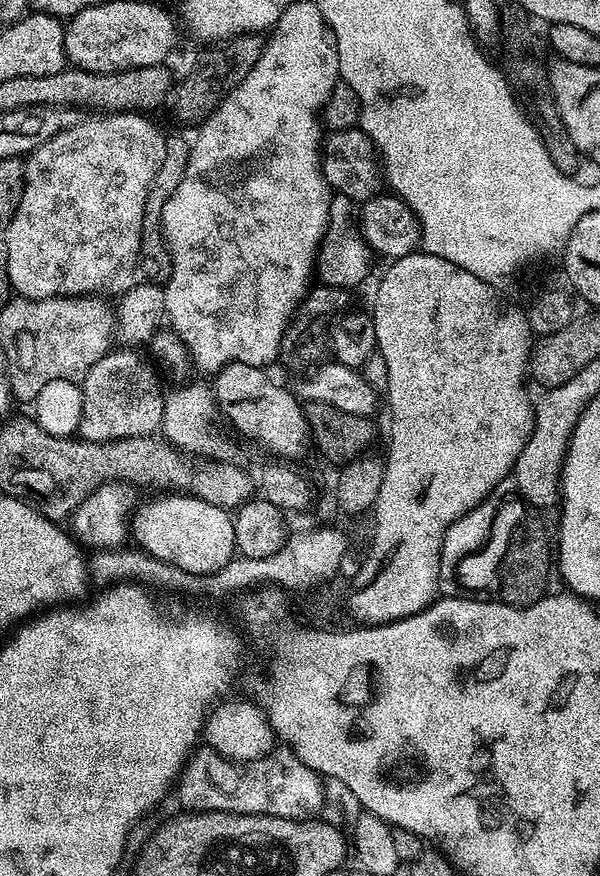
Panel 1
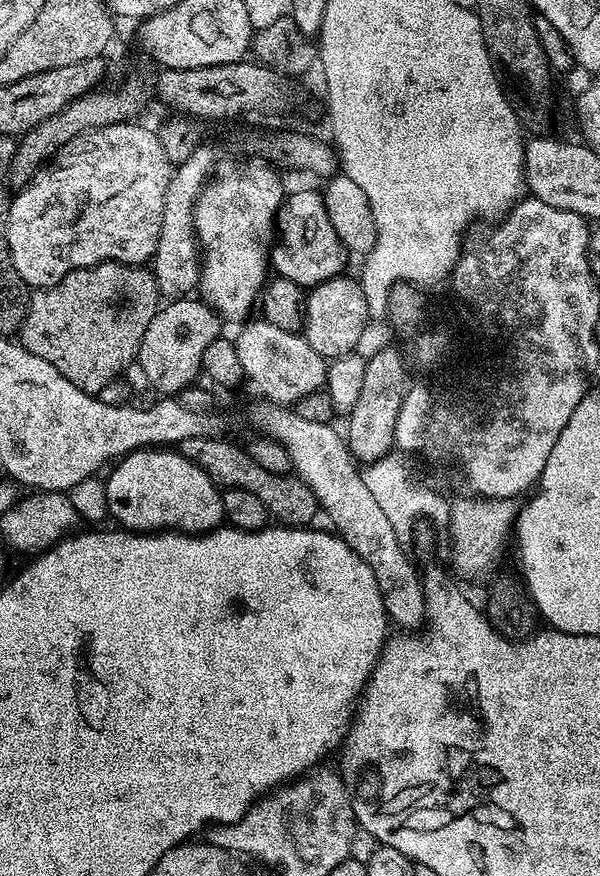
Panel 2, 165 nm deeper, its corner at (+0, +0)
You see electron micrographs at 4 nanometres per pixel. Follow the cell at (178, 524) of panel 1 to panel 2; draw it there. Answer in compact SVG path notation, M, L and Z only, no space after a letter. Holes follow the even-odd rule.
M137 450L115 461L116 469L104 480L108 516L121 529L133 532L175 530L189 534L211 532L224 520L224 497L221 489L193 460L180 450Z

